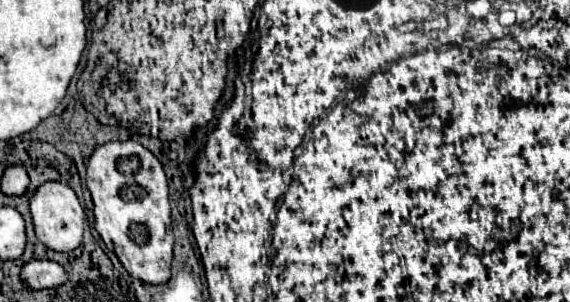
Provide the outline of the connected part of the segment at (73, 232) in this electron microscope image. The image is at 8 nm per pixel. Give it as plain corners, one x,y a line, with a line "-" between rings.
57,181
43,183
31,199
31,217
33,217
37,239
41,243
45,243
49,249
53,249
53,251
73,251
75,247
79,247
79,243
83,239
85,211
79,205
79,199
69,185
57,183

